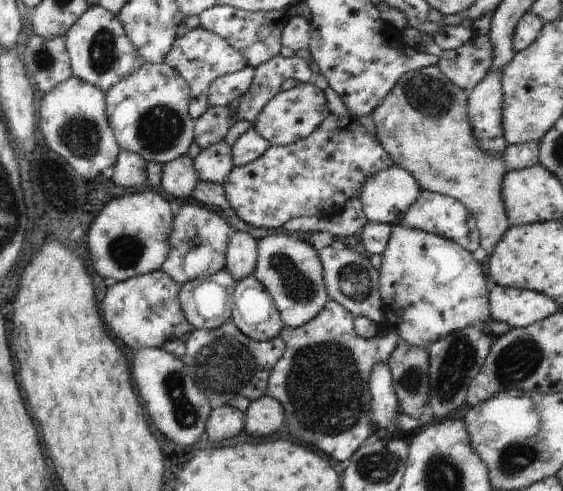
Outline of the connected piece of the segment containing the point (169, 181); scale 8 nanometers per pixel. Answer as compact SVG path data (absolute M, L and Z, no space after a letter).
M179 156L162 165L160 173L161 189L168 195L187 199L198 182L192 159L187 156Z

